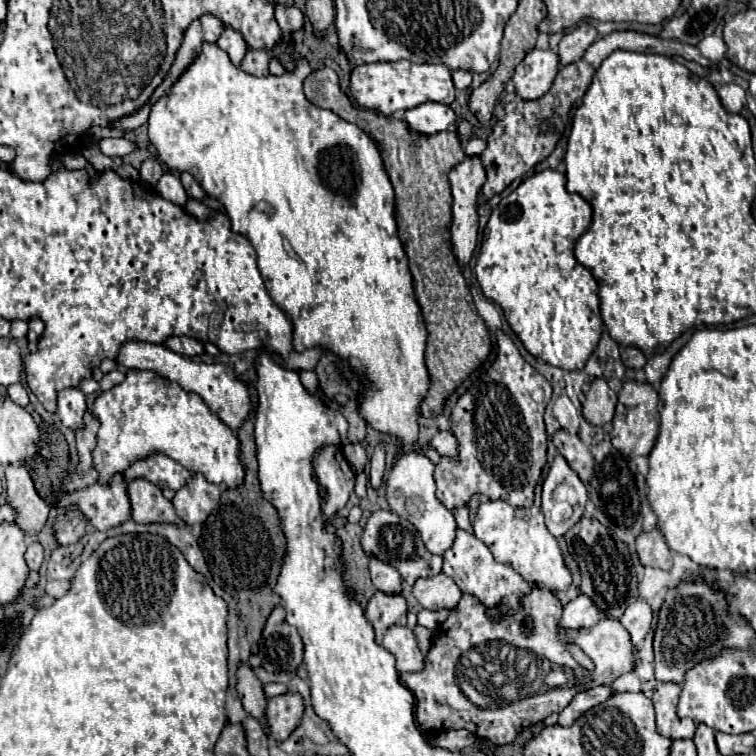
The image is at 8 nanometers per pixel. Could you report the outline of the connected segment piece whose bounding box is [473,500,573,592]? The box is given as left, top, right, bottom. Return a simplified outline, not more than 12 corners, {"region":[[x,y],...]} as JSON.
{"region":[[503,500],[479,506],[475,536],[523,580],[571,586],[543,516]]}

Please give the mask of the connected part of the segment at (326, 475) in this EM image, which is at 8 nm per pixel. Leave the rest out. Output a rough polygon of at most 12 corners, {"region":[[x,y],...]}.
{"region":[[325,446],[313,460],[325,488],[323,516],[341,510],[355,472],[339,446]]}

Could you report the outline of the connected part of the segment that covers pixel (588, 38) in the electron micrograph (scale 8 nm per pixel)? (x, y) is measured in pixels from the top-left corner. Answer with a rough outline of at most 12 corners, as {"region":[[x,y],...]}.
{"region":[[579,24],[559,42],[559,62],[577,62],[597,40],[597,30]]}

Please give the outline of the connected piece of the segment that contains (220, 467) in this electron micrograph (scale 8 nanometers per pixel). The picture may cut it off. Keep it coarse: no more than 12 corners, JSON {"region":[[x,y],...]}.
{"region":[[129,370],[95,398],[107,484],[157,452],[243,482],[237,436],[197,394]]}

